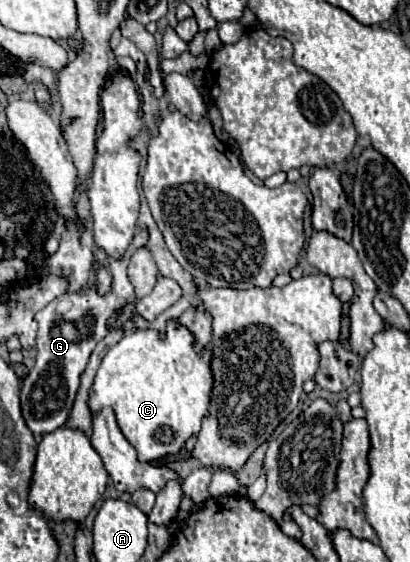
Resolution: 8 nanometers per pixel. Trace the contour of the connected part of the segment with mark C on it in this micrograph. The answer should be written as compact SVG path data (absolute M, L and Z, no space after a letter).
M170 320L164 334L154 328L132 330L126 332L124 338L106 352L90 388L90 410L96 412L104 406L112 406L122 434L138 452L138 460L152 462L168 454L178 454L184 442L198 434L202 418L206 418L206 410L210 408L212 386L214 376L210 374L210 344L206 350L196 352L194 334L190 334L186 326L178 324L178 320Z

